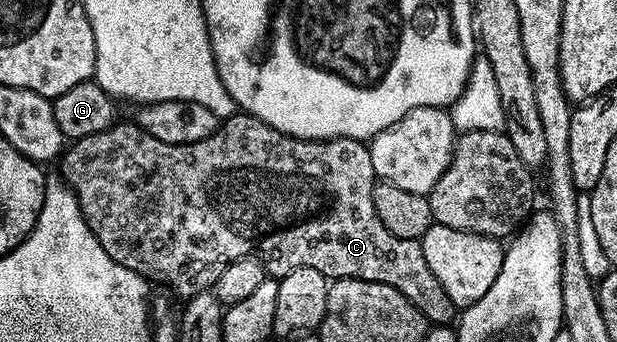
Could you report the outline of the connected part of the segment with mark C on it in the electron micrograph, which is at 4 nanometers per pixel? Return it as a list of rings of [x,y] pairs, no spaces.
[[[238,112],[224,119],[214,134],[207,136],[207,140],[199,140],[195,144],[163,144],[163,140],[155,140],[151,132],[143,132],[143,128],[137,125],[136,121],[120,122],[118,121],[103,132],[95,132],[95,136],[83,136],[76,139],[59,159],[60,177],[68,181],[91,232],[103,244],[103,248],[108,250],[110,256],[127,268],[138,272],[144,271],[150,279],[162,278],[181,297],[181,300],[188,300],[197,294],[206,293],[217,283],[217,277],[235,260],[256,256],[264,264],[266,275],[274,280],[287,276],[287,272],[295,272],[295,268],[315,268],[323,272],[330,280],[362,278],[368,282],[391,284],[391,288],[403,292],[407,300],[416,304],[425,313],[430,323],[448,326],[458,317],[458,308],[454,306],[451,297],[448,296],[440,280],[436,278],[435,272],[428,267],[420,241],[416,238],[395,236],[385,227],[383,220],[379,220],[373,203],[375,175],[371,164],[371,152],[364,141],[356,138],[328,140],[291,138],[271,129],[267,124],[263,124],[263,120],[259,120],[254,114],[248,112]]]

